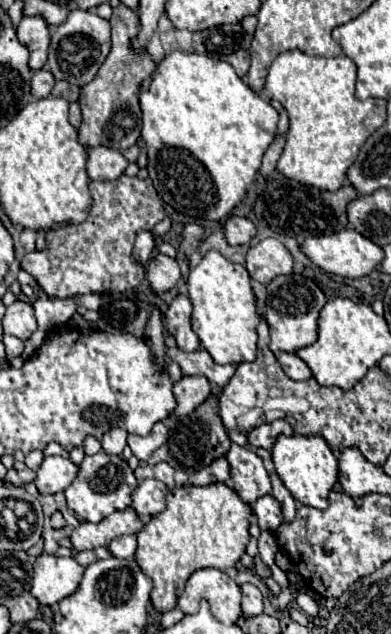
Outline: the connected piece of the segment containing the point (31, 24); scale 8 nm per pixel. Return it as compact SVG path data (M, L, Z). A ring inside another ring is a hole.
M24 16L16 28L18 40L30 48L30 68L44 68L48 46L50 46L50 30L44 18L40 16Z

